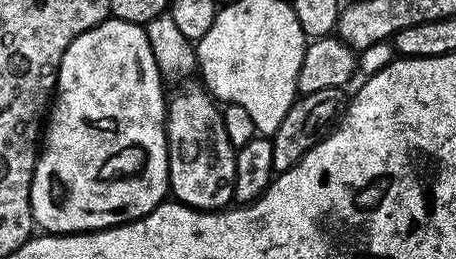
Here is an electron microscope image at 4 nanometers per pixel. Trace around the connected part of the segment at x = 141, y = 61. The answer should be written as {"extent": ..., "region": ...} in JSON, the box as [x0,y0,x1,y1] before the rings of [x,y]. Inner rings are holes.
{"extent":[30,17,170,235],"region":[[[107,17],[100,25],[80,33],[68,49],[58,70],[58,85],[44,123],[44,138],[40,143],[38,163],[34,166],[34,176],[30,186],[30,204],[34,222],[43,232],[51,235],[76,235],[83,231],[103,231],[106,227],[118,227],[121,223],[130,223],[145,215],[151,215],[167,198],[170,190],[170,149],[166,145],[166,109],[168,95],[162,92],[164,76],[152,57],[152,45],[148,45],[145,26],[141,23],[129,23],[123,19]]]}

